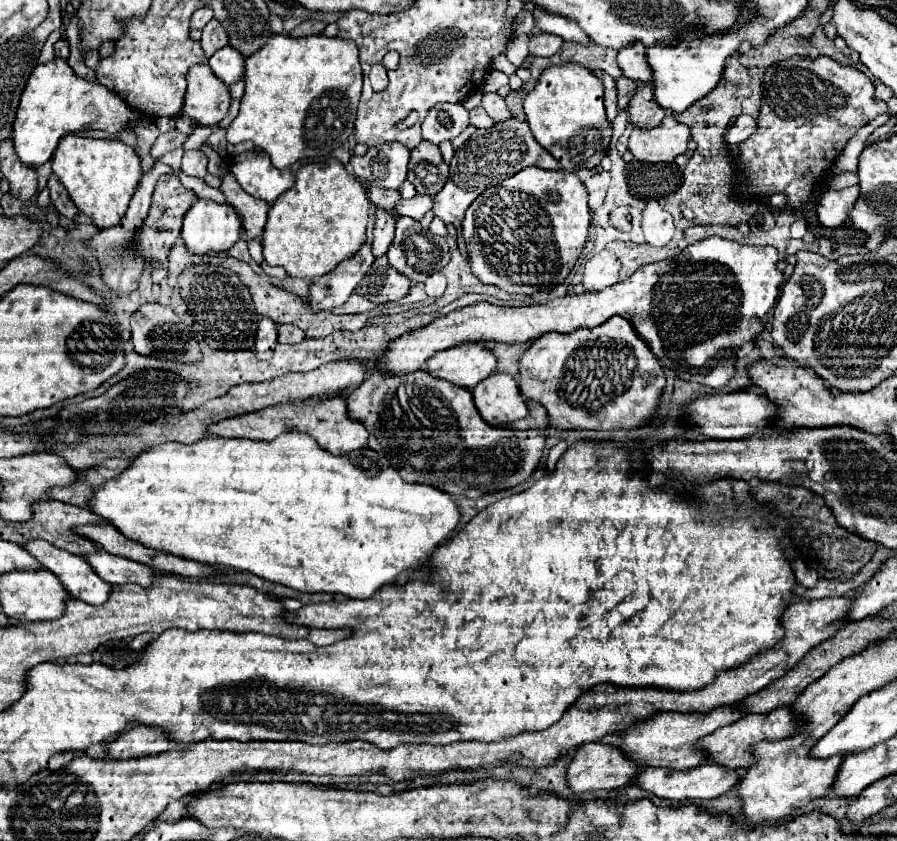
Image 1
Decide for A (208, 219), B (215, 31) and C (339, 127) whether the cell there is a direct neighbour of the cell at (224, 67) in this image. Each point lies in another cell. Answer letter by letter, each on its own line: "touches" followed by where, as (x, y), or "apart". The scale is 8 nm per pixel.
A: apart
B: touches (217, 50)
C: touches (243, 68)

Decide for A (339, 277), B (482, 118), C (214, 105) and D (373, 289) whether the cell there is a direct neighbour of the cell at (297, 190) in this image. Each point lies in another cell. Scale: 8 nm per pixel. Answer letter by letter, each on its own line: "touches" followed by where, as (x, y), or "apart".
A: touches (339, 262)
B: apart
C: apart
D: apart

